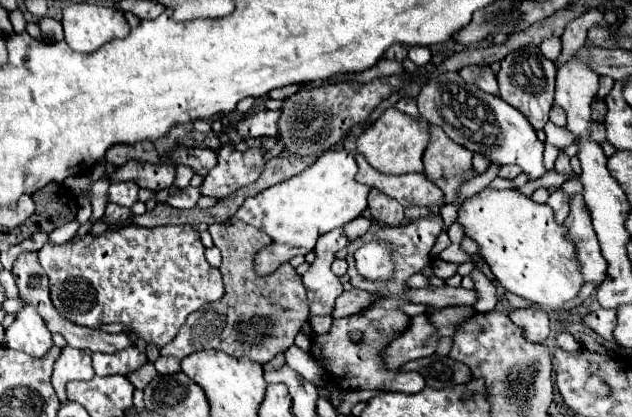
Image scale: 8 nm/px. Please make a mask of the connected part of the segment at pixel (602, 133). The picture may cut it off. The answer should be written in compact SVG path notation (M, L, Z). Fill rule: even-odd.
M594 122L591 127L589 127L589 137L591 141L595 143L602 143L607 140L607 134L605 125L602 122Z

